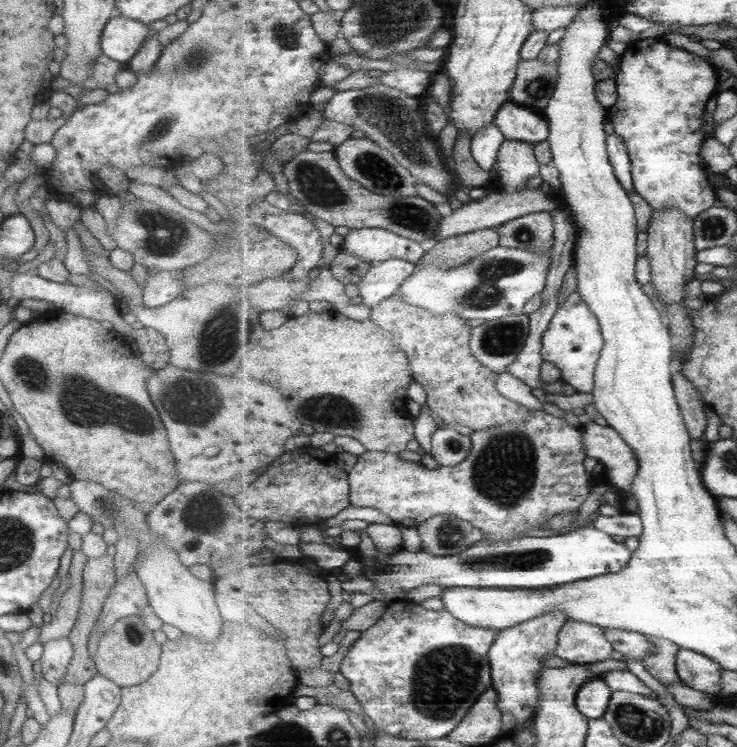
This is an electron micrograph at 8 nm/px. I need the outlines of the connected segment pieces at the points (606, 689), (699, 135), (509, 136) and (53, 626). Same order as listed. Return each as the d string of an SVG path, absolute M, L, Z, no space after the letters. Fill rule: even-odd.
M593 676L593 679L587 681L578 690L578 710L584 714L586 720L604 717L611 697L610 685L602 678Z
M661 38L636 40L628 45L619 57L616 68L618 99L608 109L608 118L615 132L625 139L630 152L635 191L647 199L654 210L675 207L691 218L701 215L717 200L716 188L711 185L709 169L701 155L703 141L707 140L701 116L711 96L718 94L718 69L703 57L683 48L675 48Z
M511 100L503 104L495 115L494 123L507 140L542 143L550 135L550 121L541 112L518 105Z
M80 550L73 551L68 567L69 586L59 597L59 606L56 608L55 614L52 615L50 622L40 627L37 644L67 637L68 632L74 627L78 617L80 598L82 597L82 572L86 560L86 556Z

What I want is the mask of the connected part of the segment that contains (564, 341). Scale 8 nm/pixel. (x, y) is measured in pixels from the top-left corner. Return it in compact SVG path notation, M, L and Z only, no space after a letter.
M575 290L567 296L553 317L547 332L542 338L542 355L547 362L553 363L562 374L561 378L579 393L595 391L595 374L606 340L602 324L591 310L590 304Z

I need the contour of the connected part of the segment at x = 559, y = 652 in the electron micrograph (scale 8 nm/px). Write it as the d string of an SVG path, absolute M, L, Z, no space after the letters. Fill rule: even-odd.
M570 620L559 633L555 656L571 664L589 665L611 659L613 651L614 644L607 638L606 629Z

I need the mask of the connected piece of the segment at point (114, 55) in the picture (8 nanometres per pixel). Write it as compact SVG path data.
M117 15L107 20L99 36L99 49L117 62L128 62L149 36L149 26L138 20Z

